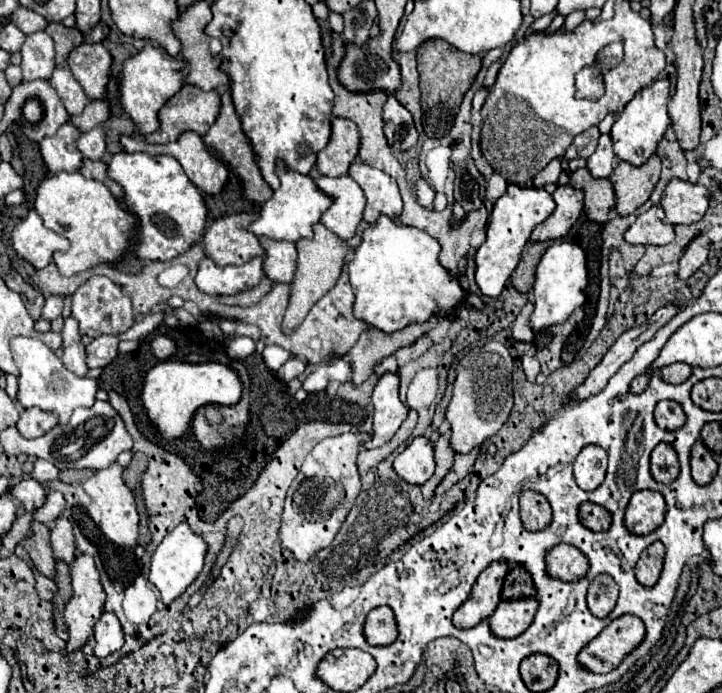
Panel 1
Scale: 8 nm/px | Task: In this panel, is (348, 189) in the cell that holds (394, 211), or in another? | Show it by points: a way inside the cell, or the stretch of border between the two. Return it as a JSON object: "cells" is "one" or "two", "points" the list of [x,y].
{"cells":"two","points":[[348,175],[350,175],[358,183],[358,186],[360,186],[360,188],[364,191],[364,196],[366,197],[366,207],[363,213],[363,219]]}

